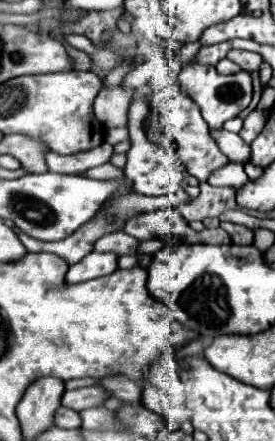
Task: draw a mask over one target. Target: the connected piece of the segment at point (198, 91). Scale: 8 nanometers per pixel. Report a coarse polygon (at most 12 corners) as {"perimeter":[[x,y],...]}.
{"perimeter":[[191,63],[177,85],[199,105],[211,131],[251,103],[247,71],[221,75]]}

